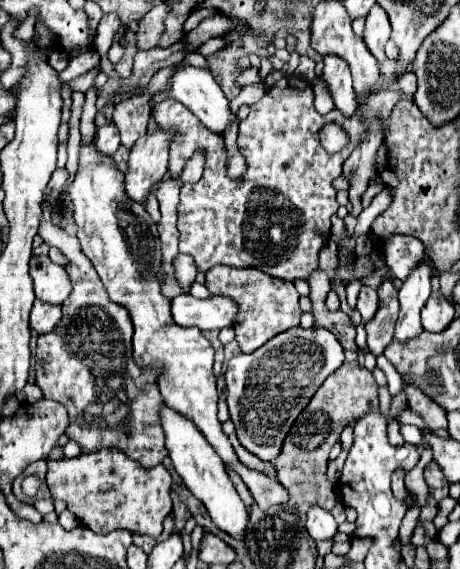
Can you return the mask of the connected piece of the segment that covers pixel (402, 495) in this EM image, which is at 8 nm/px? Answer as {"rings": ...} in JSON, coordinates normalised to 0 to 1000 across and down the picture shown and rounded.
{"rings":[[[863,826],[863,830],[854,833],[854,851],[850,851],[854,868],[859,868],[867,879],[885,879],[885,858],[876,854],[876,837],[880,837],[880,830],[876,830],[876,826]]]}

